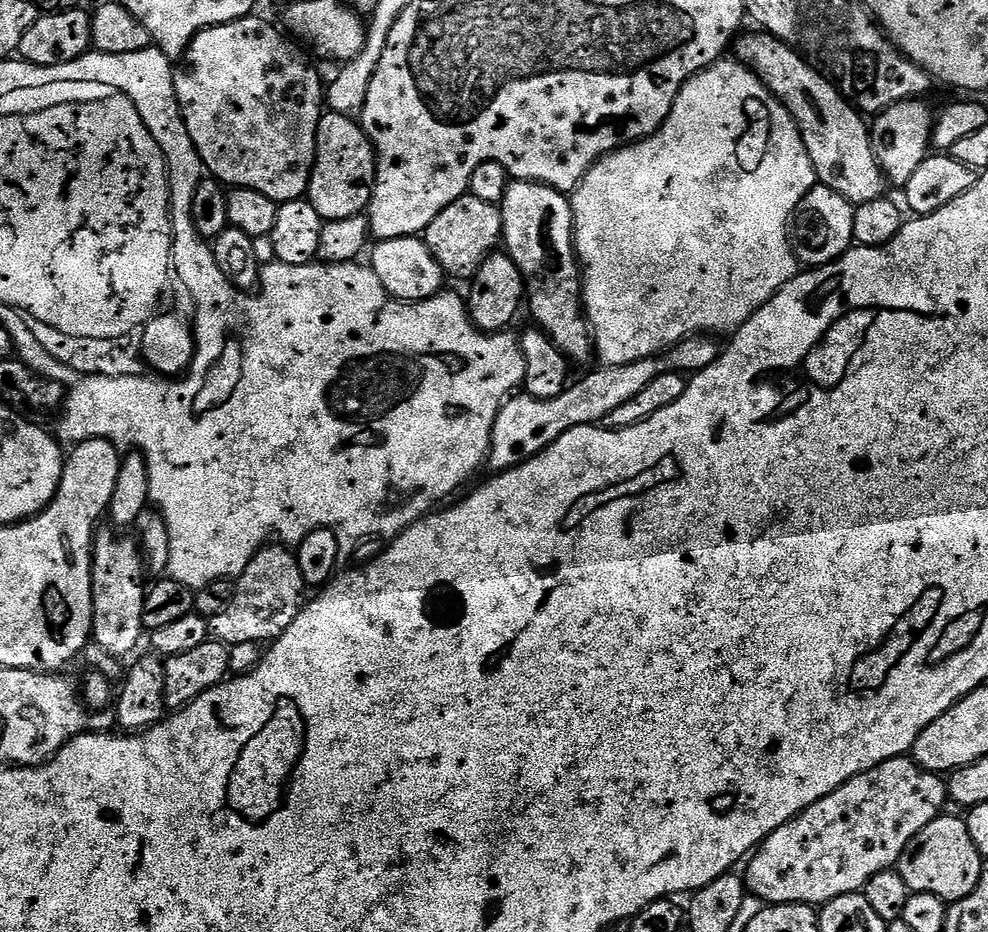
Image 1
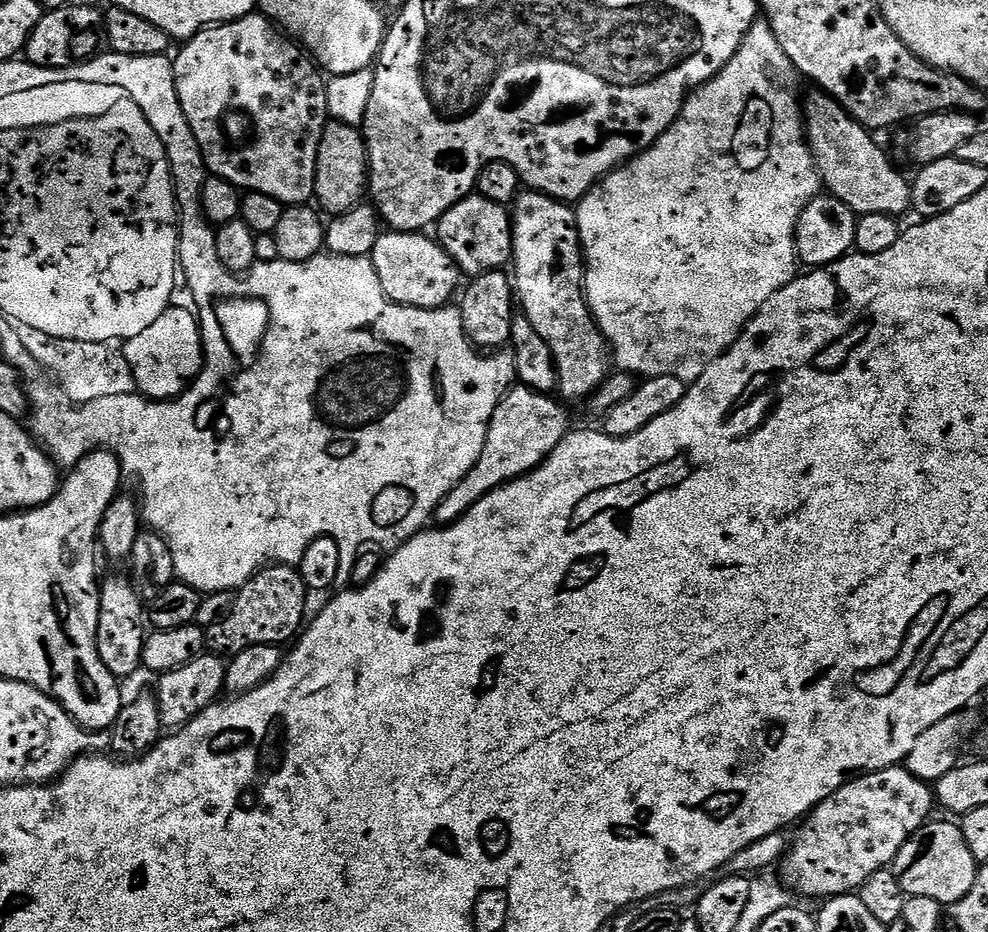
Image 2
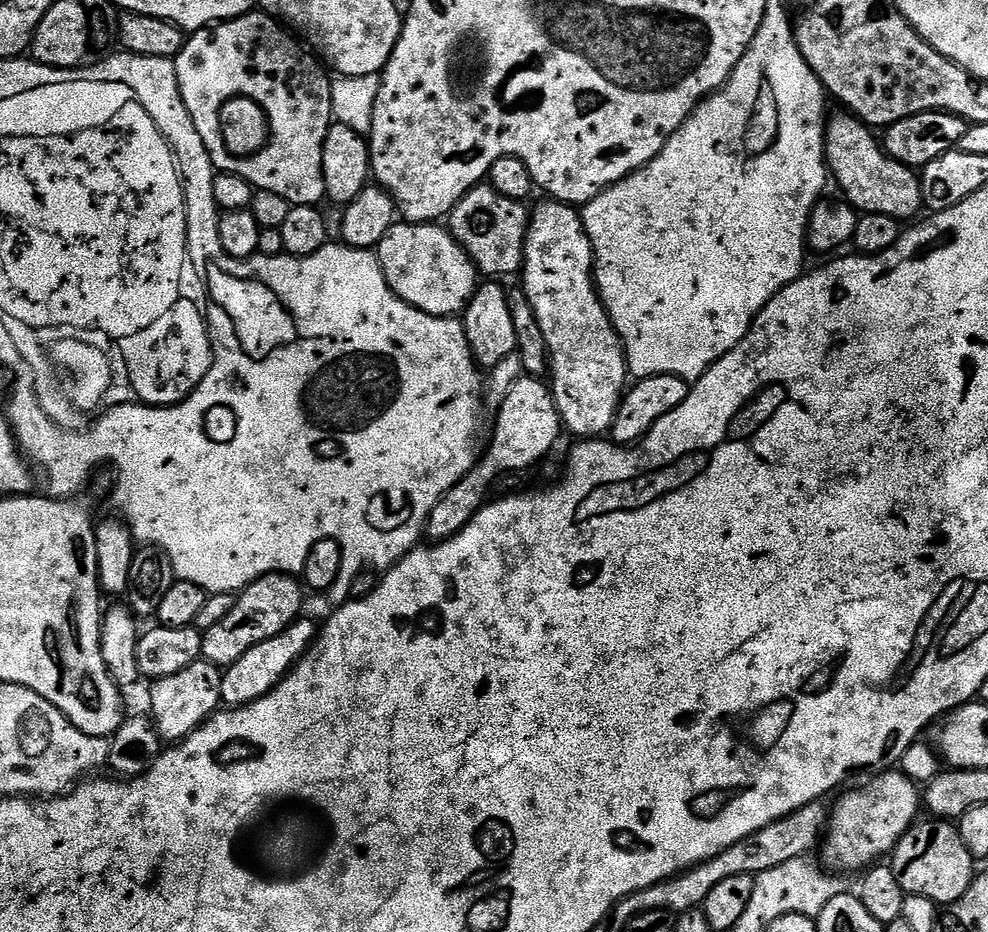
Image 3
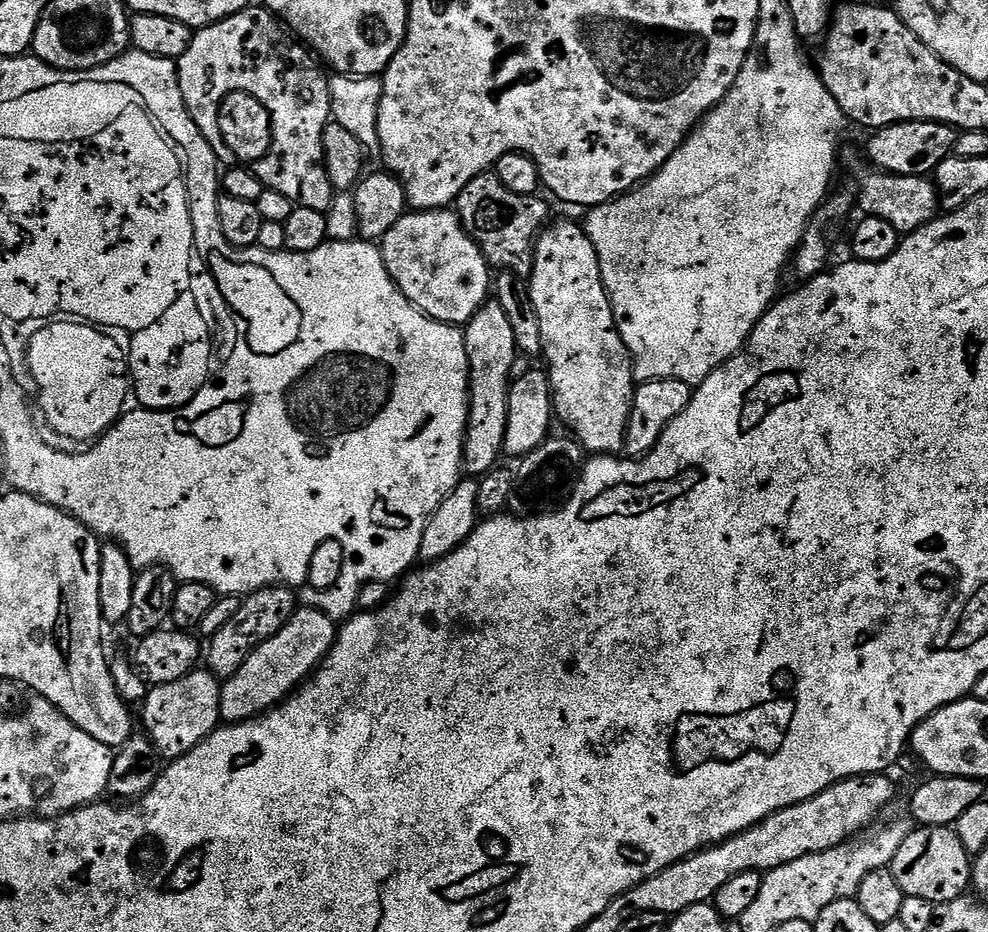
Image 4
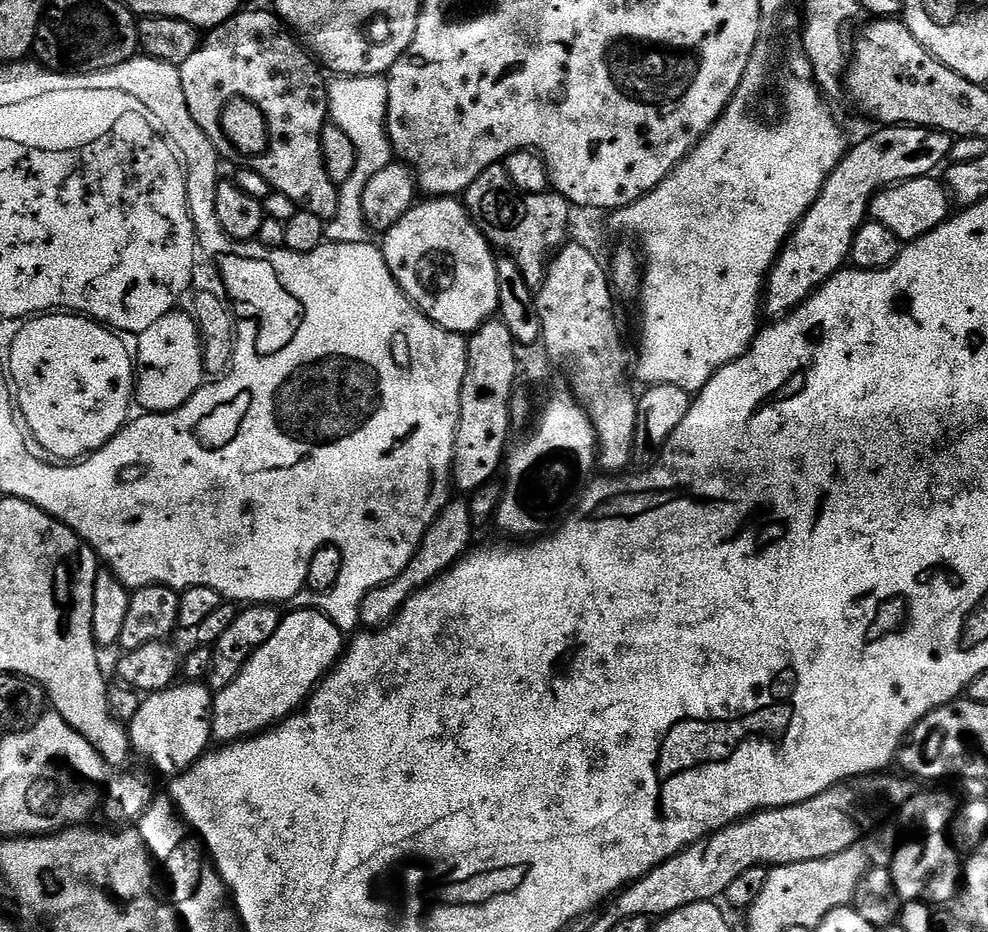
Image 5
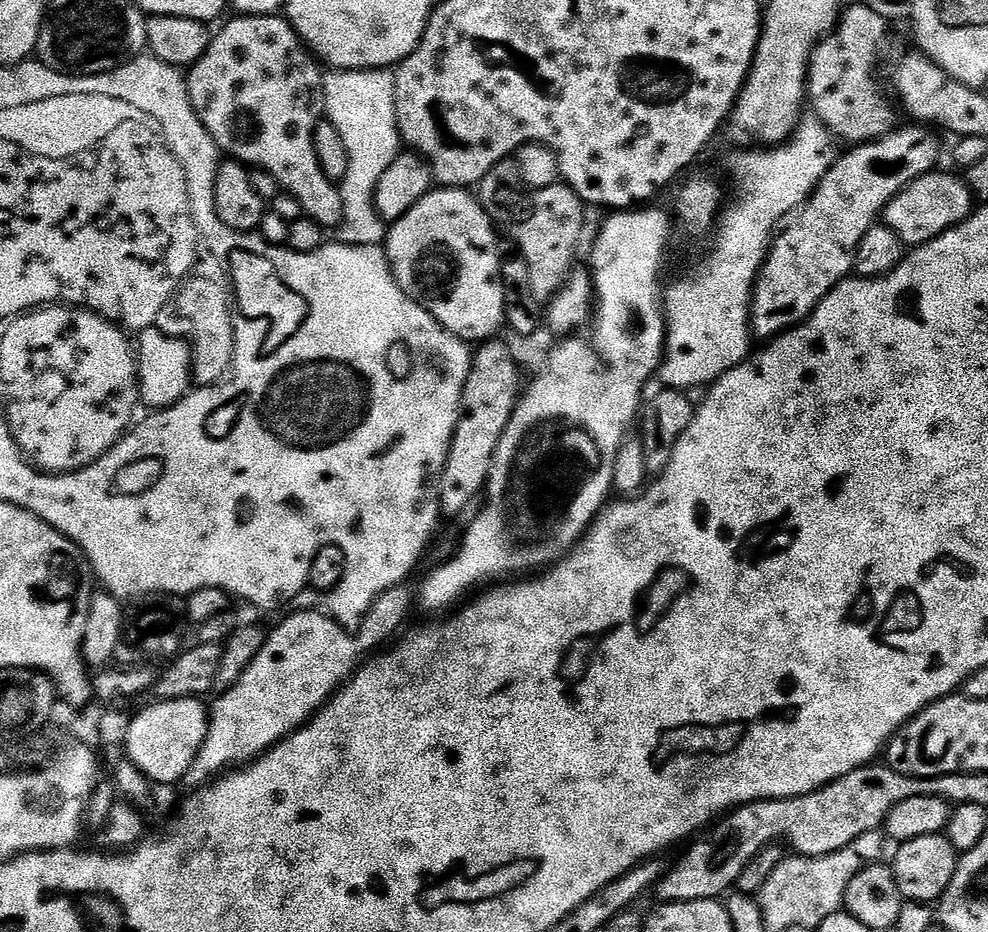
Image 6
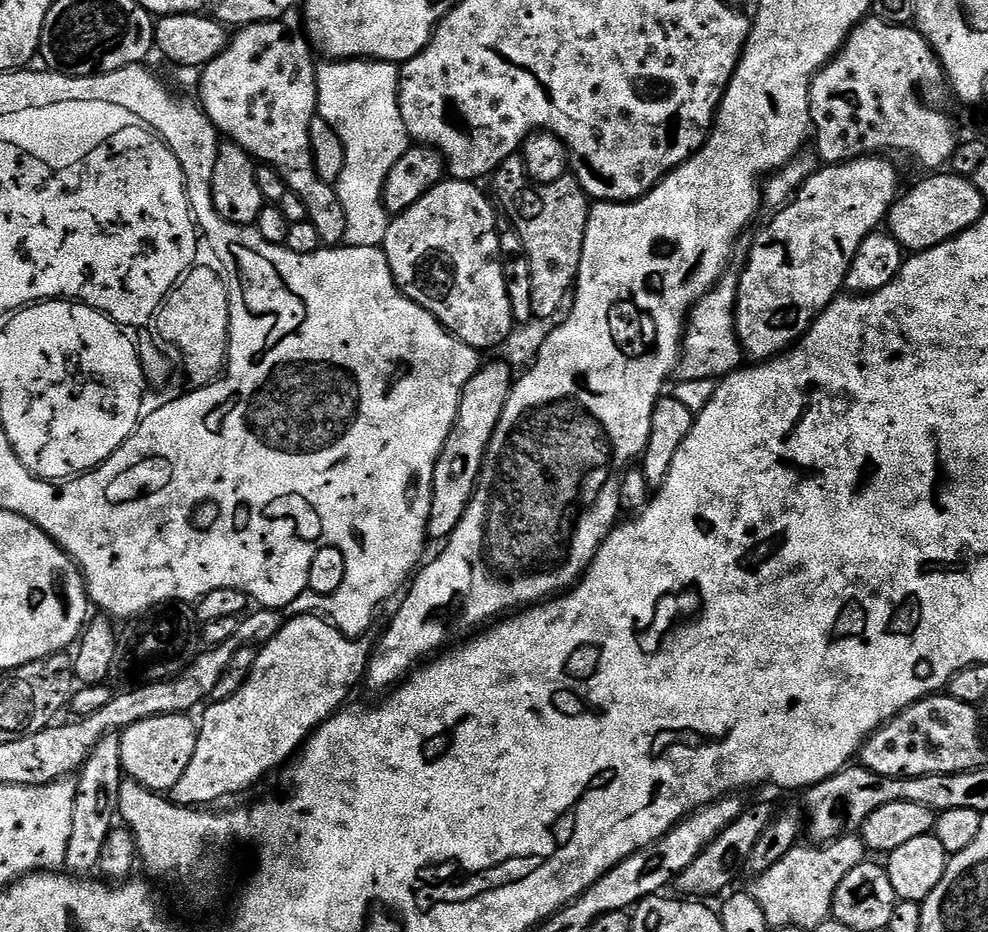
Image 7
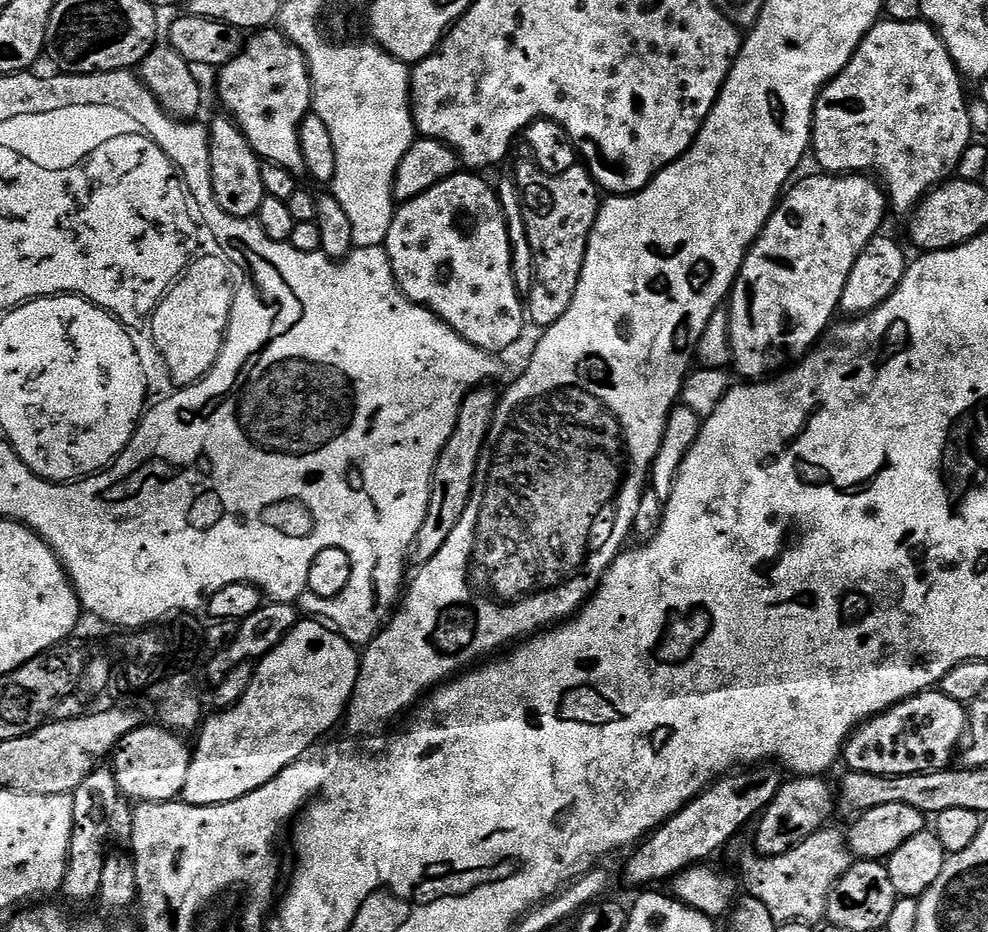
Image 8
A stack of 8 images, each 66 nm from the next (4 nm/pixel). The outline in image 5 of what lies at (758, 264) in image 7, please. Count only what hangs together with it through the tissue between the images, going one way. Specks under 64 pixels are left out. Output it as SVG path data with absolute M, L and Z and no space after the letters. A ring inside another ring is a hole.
M884 126L879 130L881 132L845 151L836 169L826 178L820 197L784 243L780 257L766 277L766 291L762 297L765 317L787 316L849 263L854 234L869 219L868 205L877 192L903 180L933 175L937 171L935 168L952 155L953 137L937 128Z

